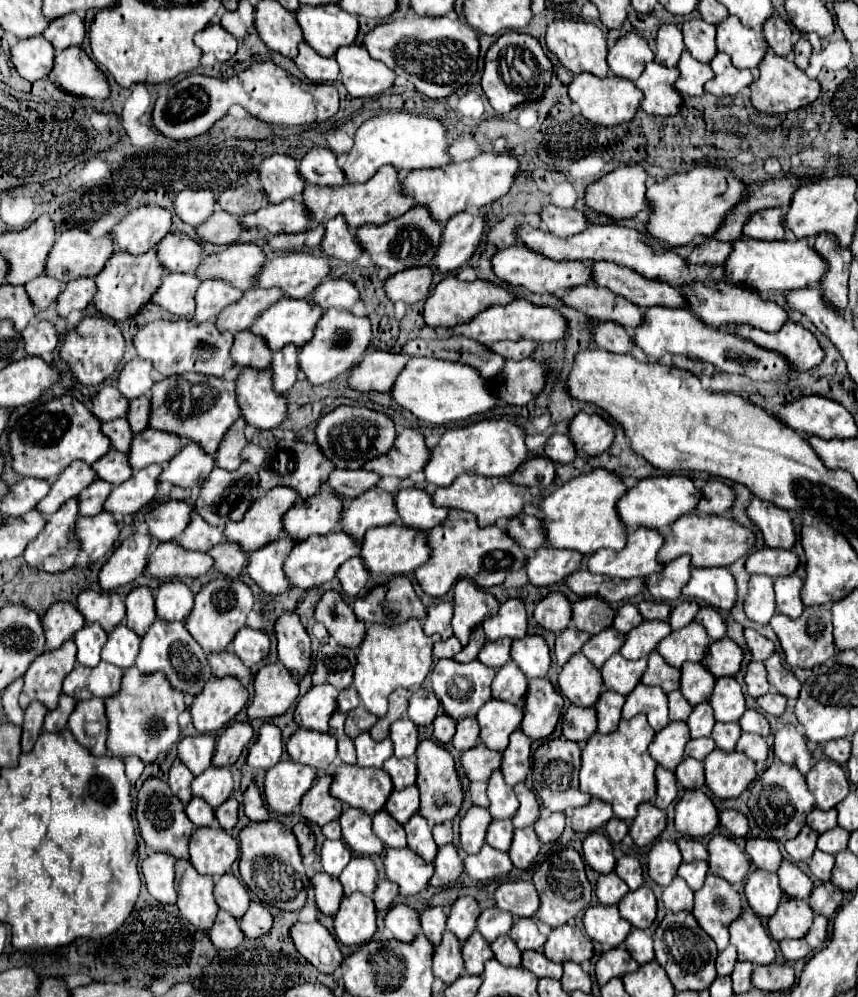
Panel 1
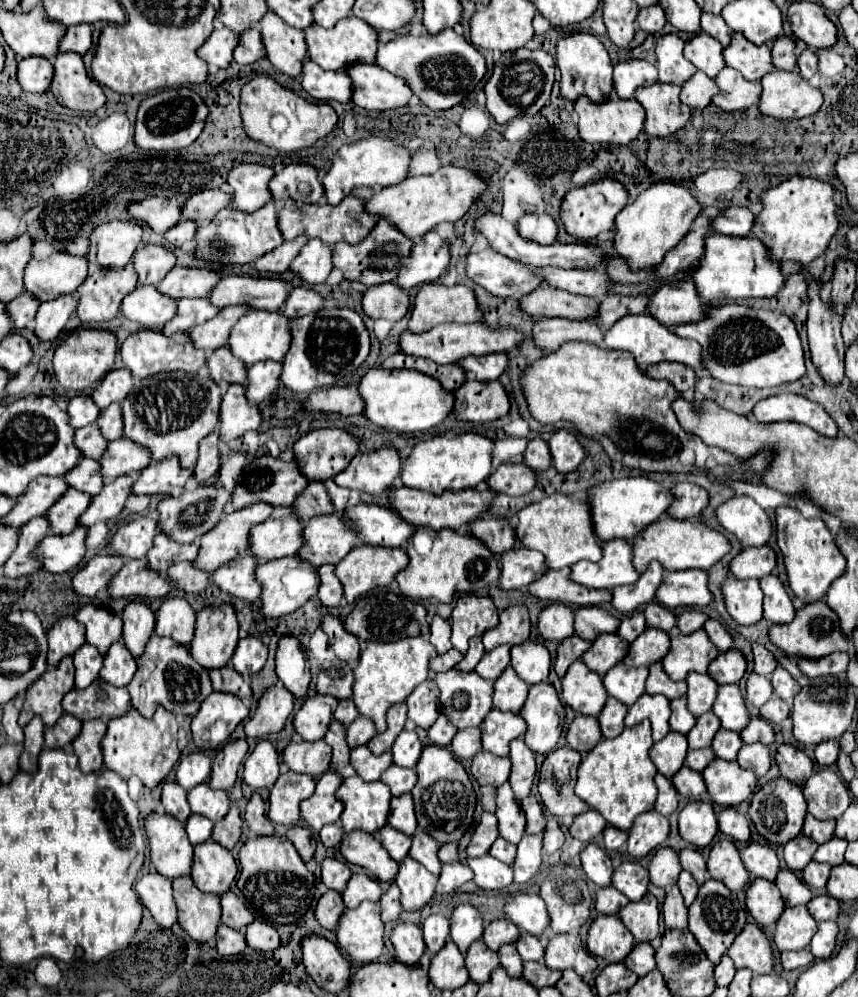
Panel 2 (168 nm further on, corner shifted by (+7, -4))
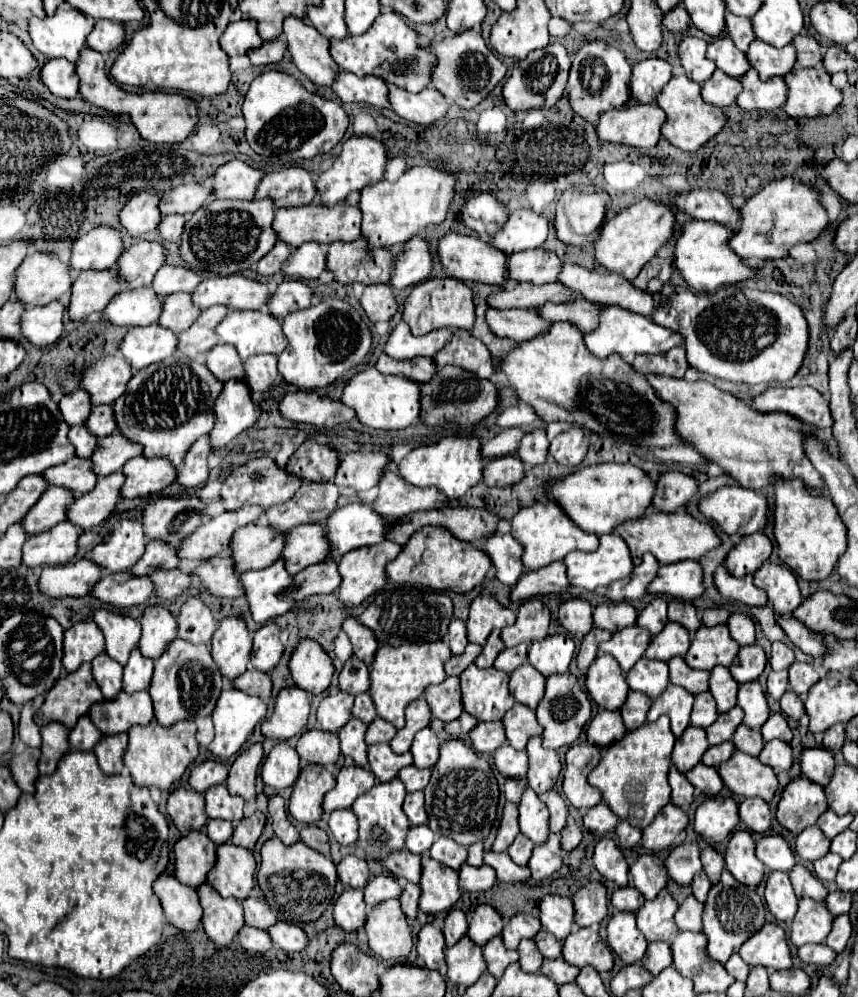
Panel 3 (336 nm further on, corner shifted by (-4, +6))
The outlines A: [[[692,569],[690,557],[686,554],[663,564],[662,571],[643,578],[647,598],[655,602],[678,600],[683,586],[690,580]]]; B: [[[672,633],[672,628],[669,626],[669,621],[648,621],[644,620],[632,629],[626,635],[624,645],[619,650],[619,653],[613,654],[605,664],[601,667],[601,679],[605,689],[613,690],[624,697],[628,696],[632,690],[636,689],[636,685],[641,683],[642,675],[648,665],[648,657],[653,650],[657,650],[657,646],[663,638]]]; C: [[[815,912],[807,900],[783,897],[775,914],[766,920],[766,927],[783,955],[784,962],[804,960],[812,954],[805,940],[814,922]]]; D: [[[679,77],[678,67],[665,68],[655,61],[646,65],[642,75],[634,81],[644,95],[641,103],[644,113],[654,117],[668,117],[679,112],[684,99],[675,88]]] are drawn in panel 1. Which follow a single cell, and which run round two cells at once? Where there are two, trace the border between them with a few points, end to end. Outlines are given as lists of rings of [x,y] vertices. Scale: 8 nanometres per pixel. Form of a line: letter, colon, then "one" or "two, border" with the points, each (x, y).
A: one
B: two, border (619, 653), (627, 659), (646, 657)
C: two, border (804, 939), (782, 939), (777, 944)
D: one

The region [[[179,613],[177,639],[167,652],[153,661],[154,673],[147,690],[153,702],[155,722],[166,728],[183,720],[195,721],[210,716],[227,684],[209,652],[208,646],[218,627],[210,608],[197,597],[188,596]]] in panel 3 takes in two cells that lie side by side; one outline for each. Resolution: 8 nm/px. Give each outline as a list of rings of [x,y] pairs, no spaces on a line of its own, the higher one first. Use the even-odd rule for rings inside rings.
[[[188,596],[177,616],[177,637],[192,644],[211,644],[218,623],[210,608],[197,597]]]
[[[177,637],[171,647],[167,648],[167,652],[153,663],[154,673],[147,692],[153,702],[157,724],[169,728],[180,721],[195,721],[196,718],[202,719],[213,713],[227,682],[221,676],[207,645],[192,644]]]

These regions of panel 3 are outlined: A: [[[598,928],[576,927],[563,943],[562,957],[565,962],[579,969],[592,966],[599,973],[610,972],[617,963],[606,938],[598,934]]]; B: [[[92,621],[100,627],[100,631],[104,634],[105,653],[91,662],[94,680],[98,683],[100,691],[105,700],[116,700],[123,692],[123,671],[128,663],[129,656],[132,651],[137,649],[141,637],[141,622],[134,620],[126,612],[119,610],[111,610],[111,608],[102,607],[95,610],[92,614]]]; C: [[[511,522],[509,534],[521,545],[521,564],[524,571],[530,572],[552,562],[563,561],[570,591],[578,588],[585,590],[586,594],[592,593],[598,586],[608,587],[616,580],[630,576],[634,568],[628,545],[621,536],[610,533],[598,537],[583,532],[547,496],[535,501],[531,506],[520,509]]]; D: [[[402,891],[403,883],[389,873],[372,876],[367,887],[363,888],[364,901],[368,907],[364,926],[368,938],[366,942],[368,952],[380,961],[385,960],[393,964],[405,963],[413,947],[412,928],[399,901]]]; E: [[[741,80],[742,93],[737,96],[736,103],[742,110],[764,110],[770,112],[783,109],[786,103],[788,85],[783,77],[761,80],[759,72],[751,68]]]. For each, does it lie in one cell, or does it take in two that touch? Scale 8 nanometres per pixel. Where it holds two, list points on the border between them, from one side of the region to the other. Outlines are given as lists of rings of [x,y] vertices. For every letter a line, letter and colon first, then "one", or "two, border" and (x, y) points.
A: one
B: two, border (104, 653), (114, 659), (123, 667)
C: two, border (599, 537), (596, 549), (591, 551), (574, 549), (563, 560)
D: two, border (398, 899), (386, 899), (377, 906), (368, 908)
E: one

